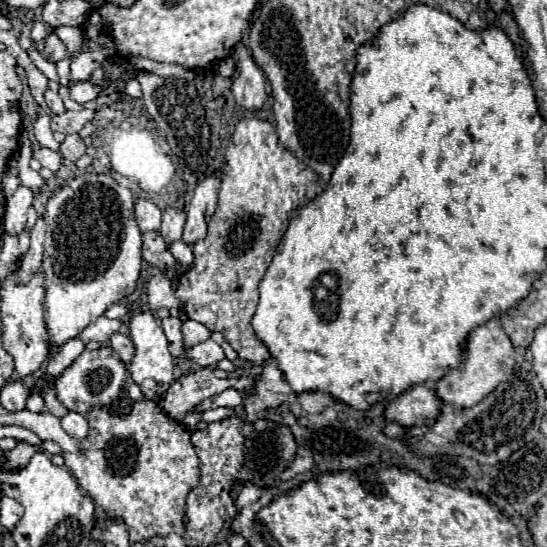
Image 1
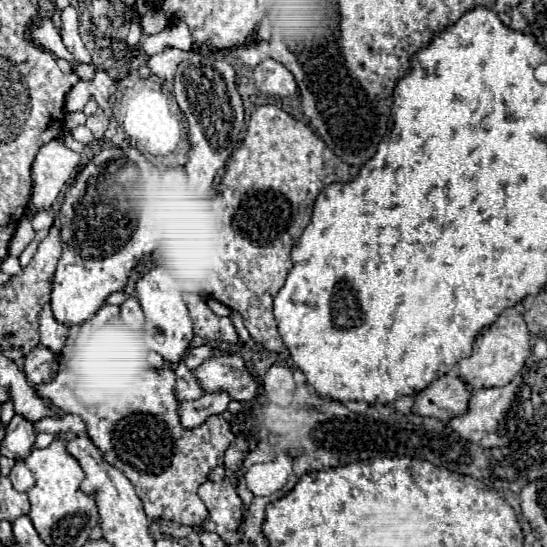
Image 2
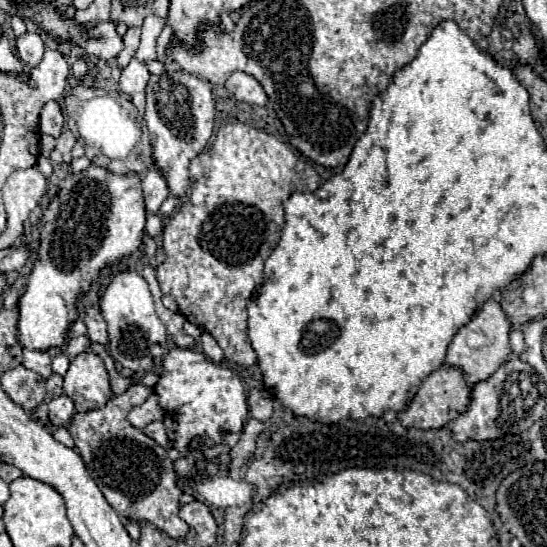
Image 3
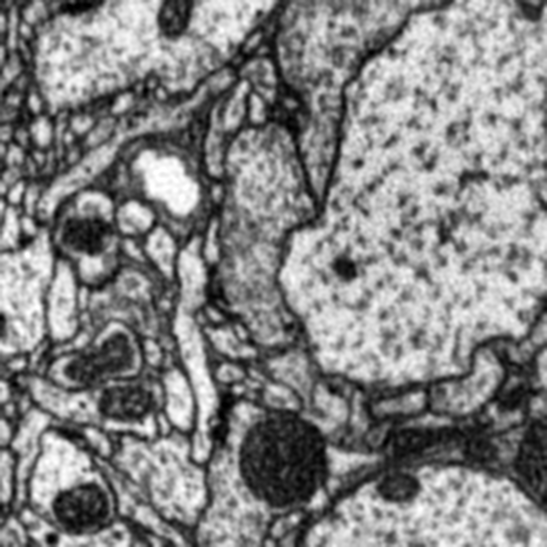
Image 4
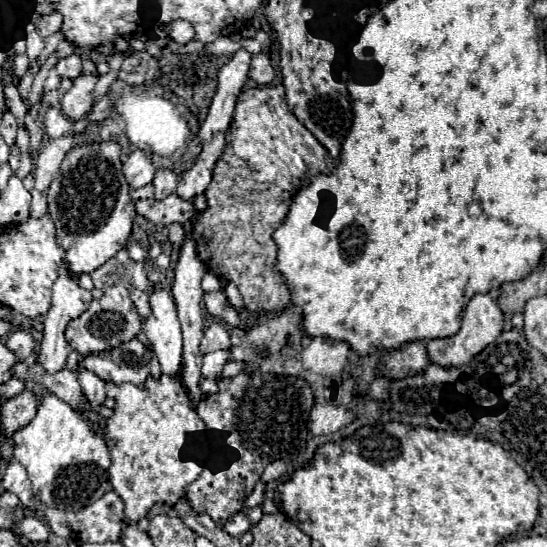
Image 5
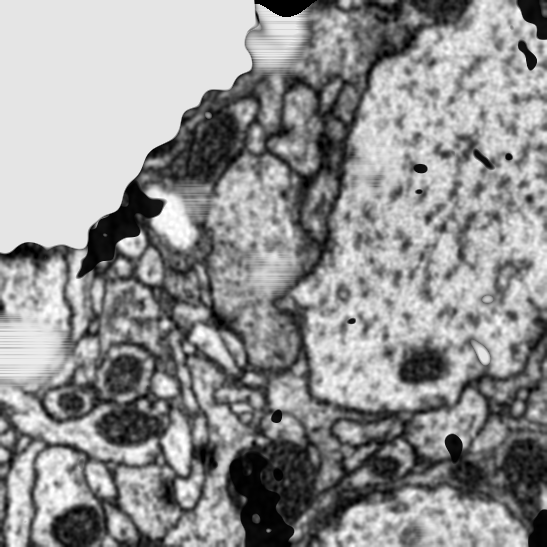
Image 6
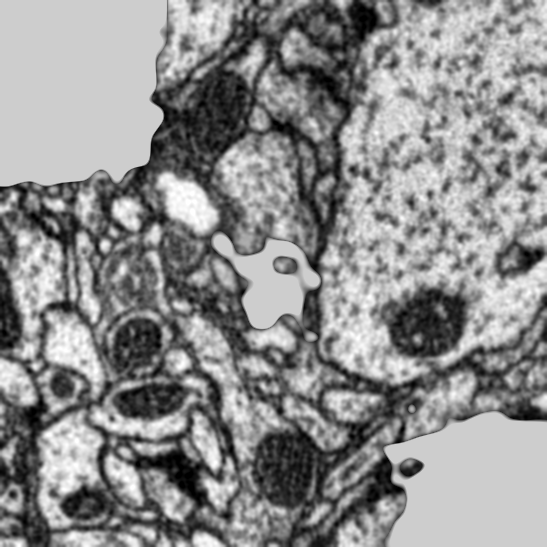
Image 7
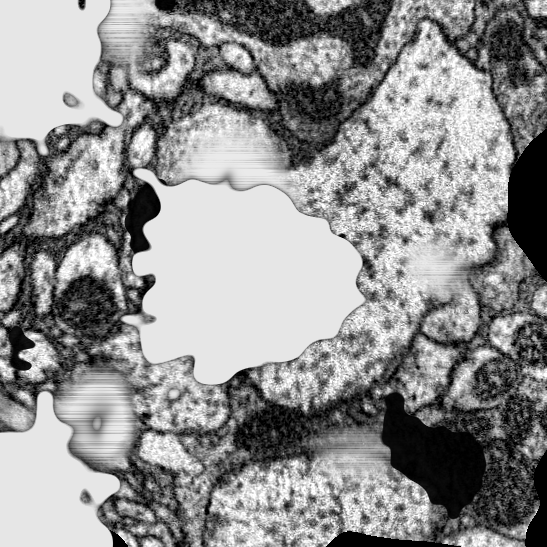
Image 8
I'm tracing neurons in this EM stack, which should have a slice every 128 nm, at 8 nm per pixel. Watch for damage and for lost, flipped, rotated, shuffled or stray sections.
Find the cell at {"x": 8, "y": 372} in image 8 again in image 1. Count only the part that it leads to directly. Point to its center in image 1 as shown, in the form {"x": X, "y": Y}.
{"x": 75, "y": 424}

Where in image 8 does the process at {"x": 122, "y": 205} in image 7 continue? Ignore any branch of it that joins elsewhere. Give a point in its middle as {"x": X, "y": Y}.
{"x": 142, "y": 150}

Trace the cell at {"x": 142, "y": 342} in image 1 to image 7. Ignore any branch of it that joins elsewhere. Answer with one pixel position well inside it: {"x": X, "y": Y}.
{"x": 205, "y": 440}

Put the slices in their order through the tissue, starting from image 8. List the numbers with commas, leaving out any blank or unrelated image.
8, 3, 2, 1, 5, 4, 6, 7

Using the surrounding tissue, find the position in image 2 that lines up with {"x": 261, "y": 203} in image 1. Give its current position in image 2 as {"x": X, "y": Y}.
{"x": 285, "y": 187}

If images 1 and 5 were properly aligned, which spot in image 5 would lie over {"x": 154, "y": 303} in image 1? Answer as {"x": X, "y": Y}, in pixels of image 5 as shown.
{"x": 154, "y": 249}

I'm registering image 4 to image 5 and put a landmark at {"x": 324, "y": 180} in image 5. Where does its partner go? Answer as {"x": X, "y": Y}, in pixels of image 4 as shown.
{"x": 312, "y": 217}

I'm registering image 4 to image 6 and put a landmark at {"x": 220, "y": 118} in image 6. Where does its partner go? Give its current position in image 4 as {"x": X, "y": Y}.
{"x": 227, "y": 92}

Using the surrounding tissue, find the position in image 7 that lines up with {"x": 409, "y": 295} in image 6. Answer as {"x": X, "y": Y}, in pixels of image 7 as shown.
{"x": 412, "y": 261}

